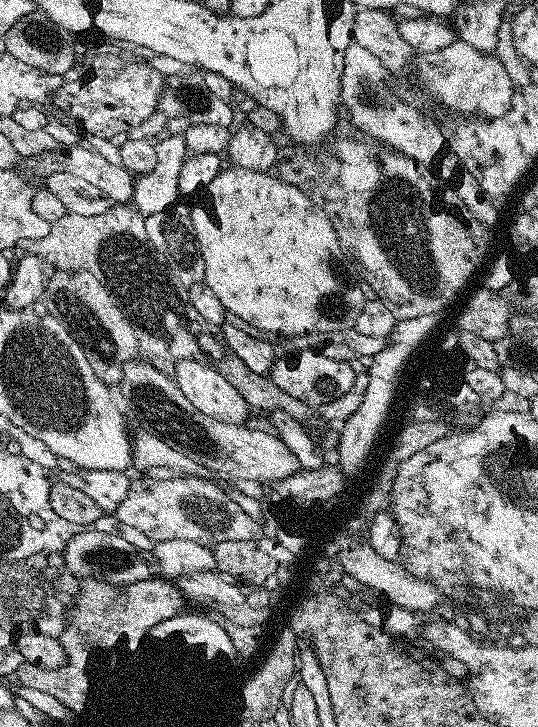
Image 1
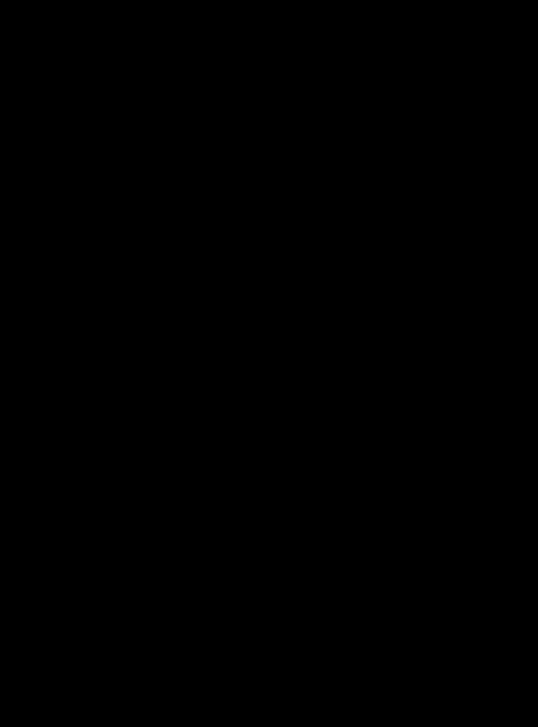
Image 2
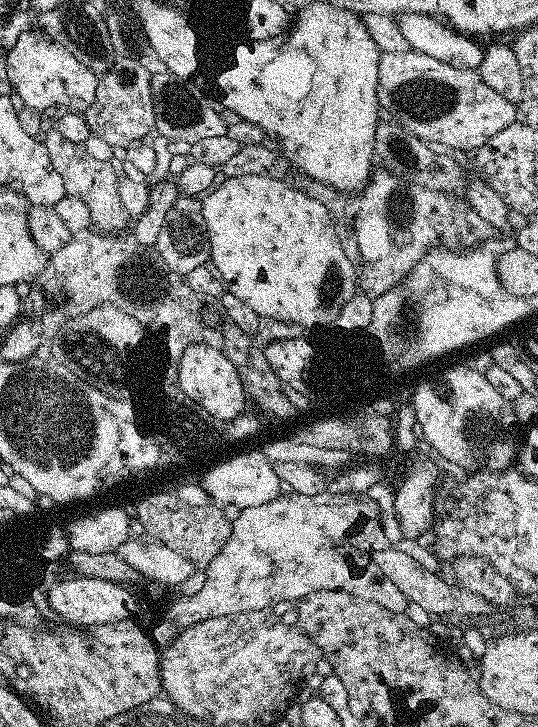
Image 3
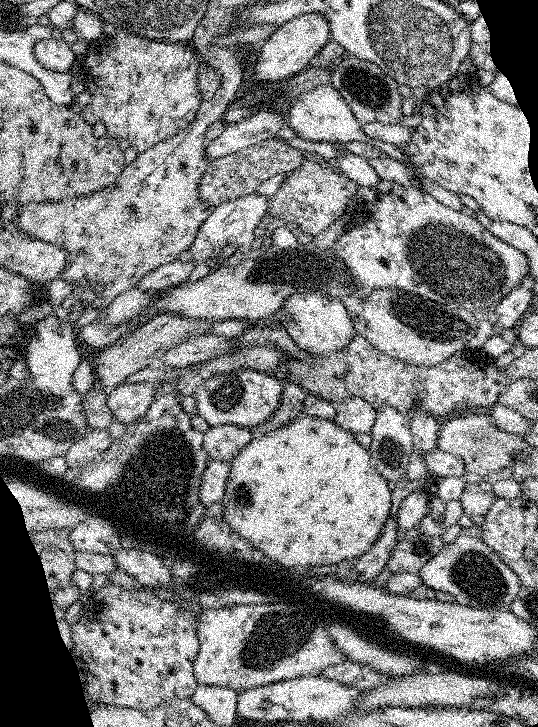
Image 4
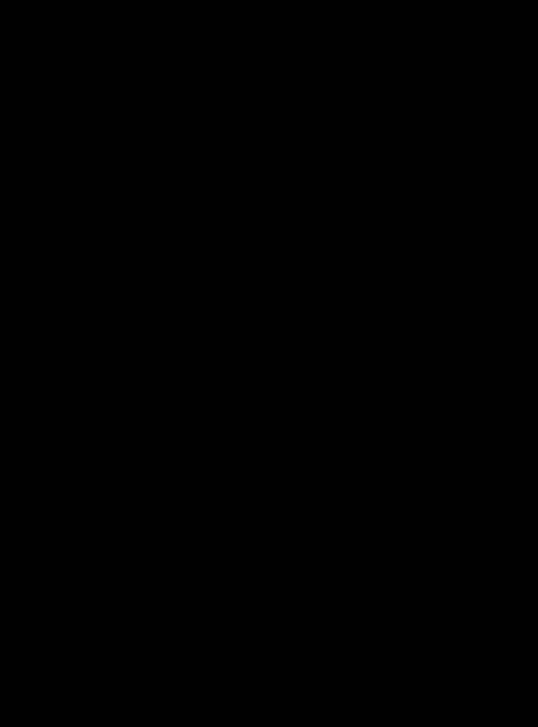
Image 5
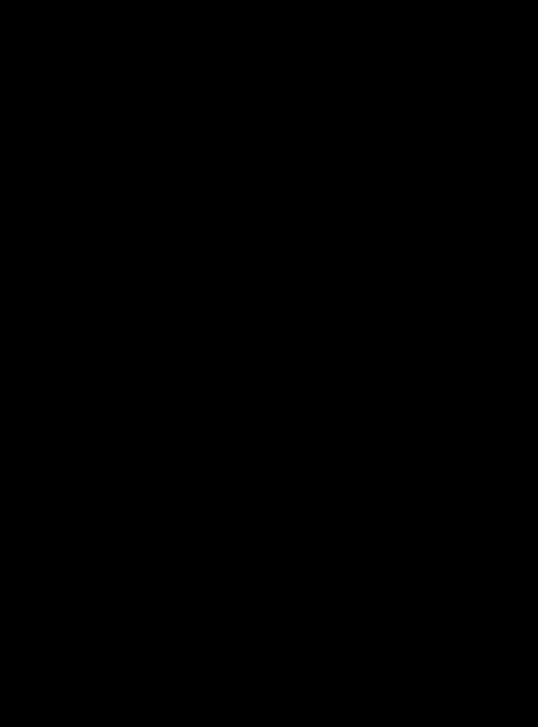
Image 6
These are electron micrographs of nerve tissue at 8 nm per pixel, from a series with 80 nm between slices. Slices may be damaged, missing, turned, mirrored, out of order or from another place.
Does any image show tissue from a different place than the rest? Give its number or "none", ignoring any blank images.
none

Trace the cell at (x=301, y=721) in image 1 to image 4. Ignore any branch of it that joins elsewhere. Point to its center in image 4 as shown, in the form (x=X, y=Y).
(x=58, y=55)

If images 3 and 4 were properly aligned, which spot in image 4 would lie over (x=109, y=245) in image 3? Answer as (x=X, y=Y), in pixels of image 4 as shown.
(x=457, y=413)

